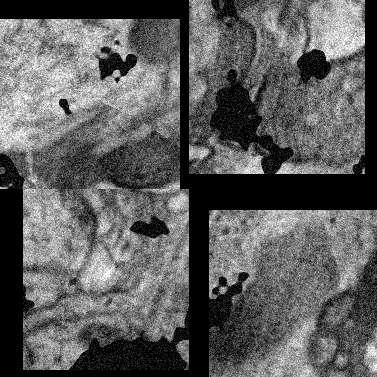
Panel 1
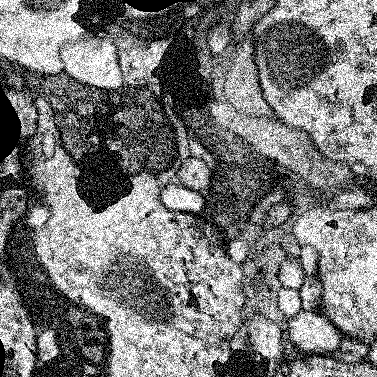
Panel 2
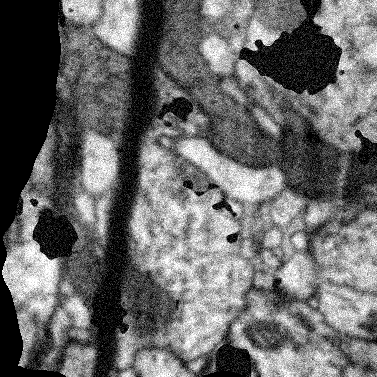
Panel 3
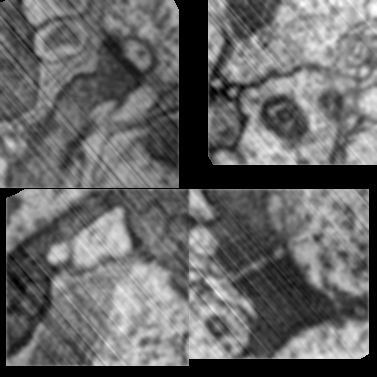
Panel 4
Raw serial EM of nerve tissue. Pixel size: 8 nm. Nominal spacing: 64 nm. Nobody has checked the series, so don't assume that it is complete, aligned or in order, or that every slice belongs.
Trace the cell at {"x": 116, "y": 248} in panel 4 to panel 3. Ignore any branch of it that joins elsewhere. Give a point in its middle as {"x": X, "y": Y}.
{"x": 102, "y": 164}

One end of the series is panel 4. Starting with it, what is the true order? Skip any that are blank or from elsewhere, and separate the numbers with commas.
4, 3, 1, 2

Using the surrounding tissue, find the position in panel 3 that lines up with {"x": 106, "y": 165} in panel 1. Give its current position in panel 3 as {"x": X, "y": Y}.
{"x": 273, "y": 152}

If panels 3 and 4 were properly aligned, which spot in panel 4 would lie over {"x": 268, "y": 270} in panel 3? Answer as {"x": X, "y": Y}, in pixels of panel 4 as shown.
{"x": 343, "y": 75}

